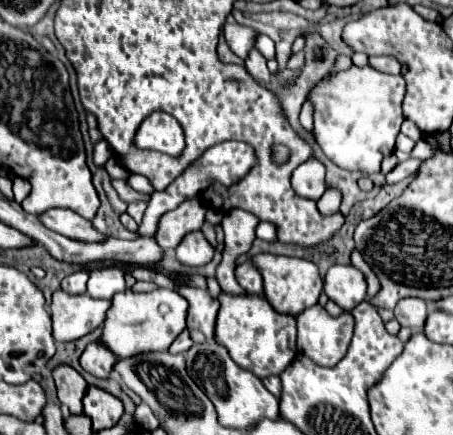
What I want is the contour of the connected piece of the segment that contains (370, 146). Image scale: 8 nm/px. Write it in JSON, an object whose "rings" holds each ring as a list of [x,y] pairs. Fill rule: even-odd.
{"rings":[[[353,64],[349,70],[327,74],[307,94],[307,100],[313,104],[315,142],[339,168],[349,172],[375,174],[381,168],[381,160],[395,148],[399,126],[405,120],[401,110],[403,98],[403,76],[379,72],[369,64],[363,68]]]}

